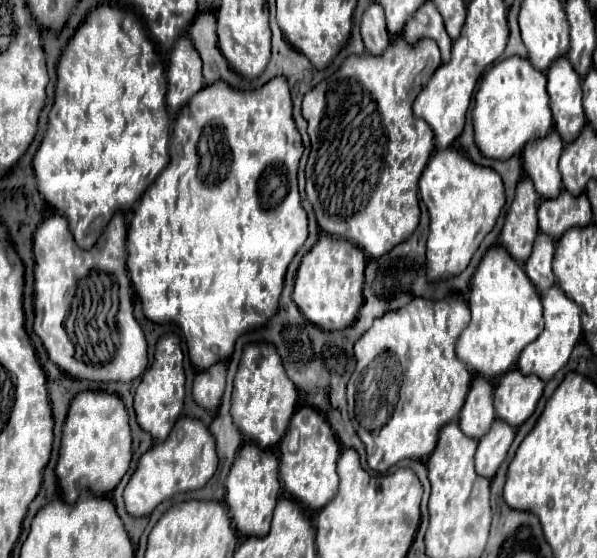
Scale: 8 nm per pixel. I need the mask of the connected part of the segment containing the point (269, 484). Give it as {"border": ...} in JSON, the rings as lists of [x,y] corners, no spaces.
{"border":[[[244,444],[238,452],[236,462],[230,468],[226,480],[226,504],[234,526],[244,536],[264,538],[270,532],[270,518],[274,506],[280,498],[280,480],[278,480],[278,460],[270,450],[262,450],[258,444]]]}

